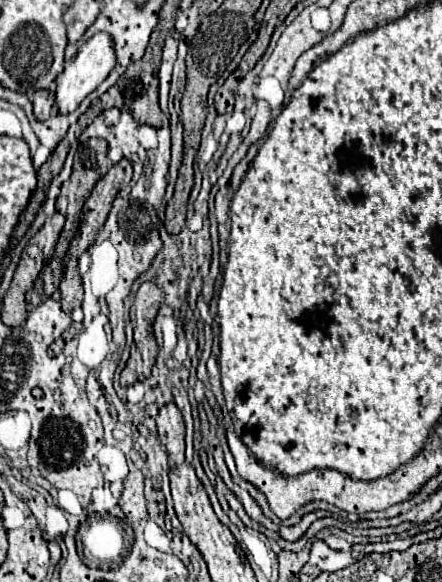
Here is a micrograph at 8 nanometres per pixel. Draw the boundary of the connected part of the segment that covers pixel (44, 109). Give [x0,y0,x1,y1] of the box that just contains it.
[32,90,56,120]

